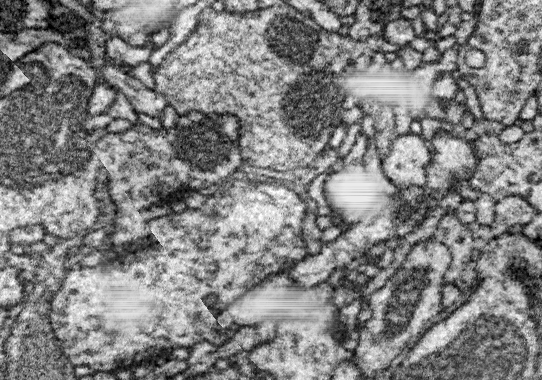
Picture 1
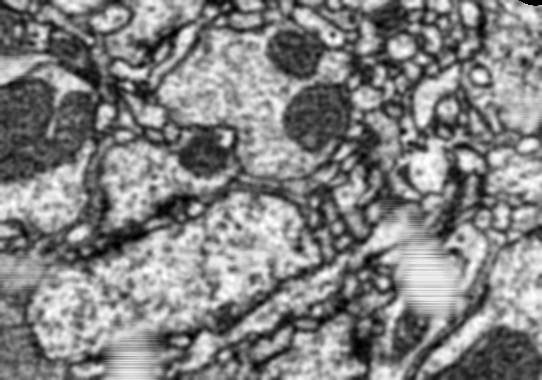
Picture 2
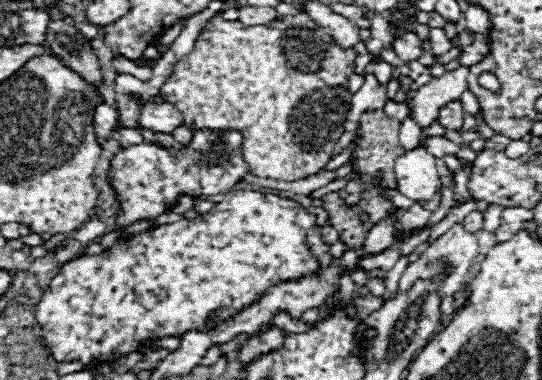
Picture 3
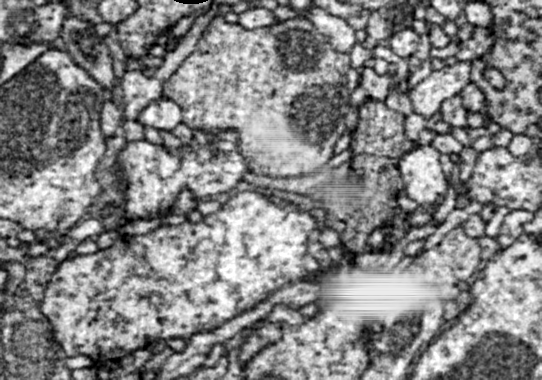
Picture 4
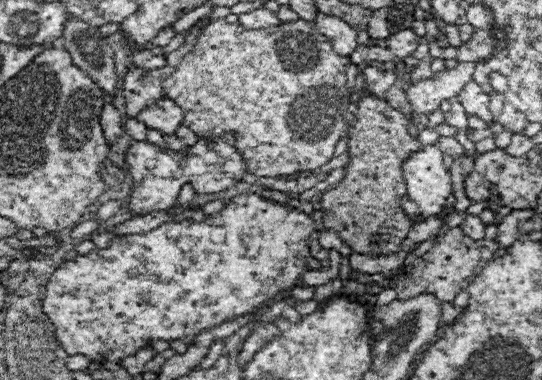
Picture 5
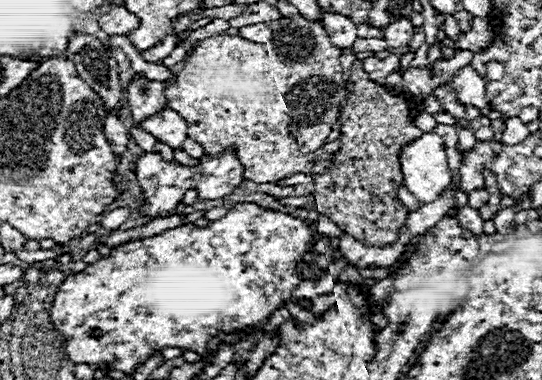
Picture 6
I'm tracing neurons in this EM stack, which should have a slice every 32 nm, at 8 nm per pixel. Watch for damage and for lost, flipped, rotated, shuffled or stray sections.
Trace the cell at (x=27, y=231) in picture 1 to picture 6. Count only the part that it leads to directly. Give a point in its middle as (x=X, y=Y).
(x=12, y=241)

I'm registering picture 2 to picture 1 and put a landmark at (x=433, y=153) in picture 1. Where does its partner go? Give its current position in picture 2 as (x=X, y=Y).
(x=451, y=161)

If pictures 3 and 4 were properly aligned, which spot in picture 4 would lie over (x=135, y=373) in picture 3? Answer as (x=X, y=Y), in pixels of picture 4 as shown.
(x=141, y=372)

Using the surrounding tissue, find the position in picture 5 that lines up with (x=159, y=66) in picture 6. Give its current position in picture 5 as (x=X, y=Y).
(x=158, y=54)

